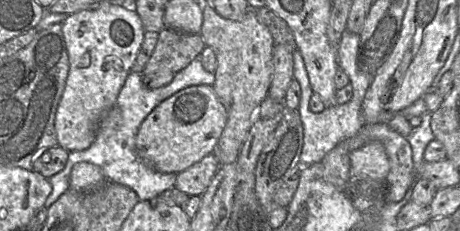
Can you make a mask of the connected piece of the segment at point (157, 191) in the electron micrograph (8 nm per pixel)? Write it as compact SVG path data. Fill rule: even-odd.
M200 55L187 67L174 74L172 81L168 85L158 89L147 88L143 84L142 74L130 72L120 90L115 106L121 114L120 125L117 129L99 129L98 127L96 138L88 149L68 152L64 169L48 179L52 191L43 207L49 208L69 189L72 168L80 162L90 163L99 167L107 181L130 188L136 193L140 201L154 200L164 191L174 188L177 174L158 172L138 157L135 148L137 132L145 118L167 98L191 86L212 86L214 81L214 73L207 72L202 67Z

